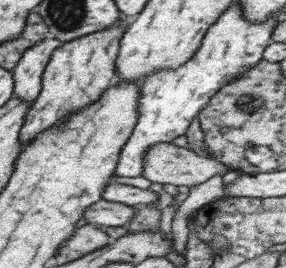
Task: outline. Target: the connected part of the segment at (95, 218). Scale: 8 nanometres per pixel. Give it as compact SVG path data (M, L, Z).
M100 200L92 203L82 211L86 224L91 226L101 225L106 227L125 227L134 215L134 207L124 203Z

